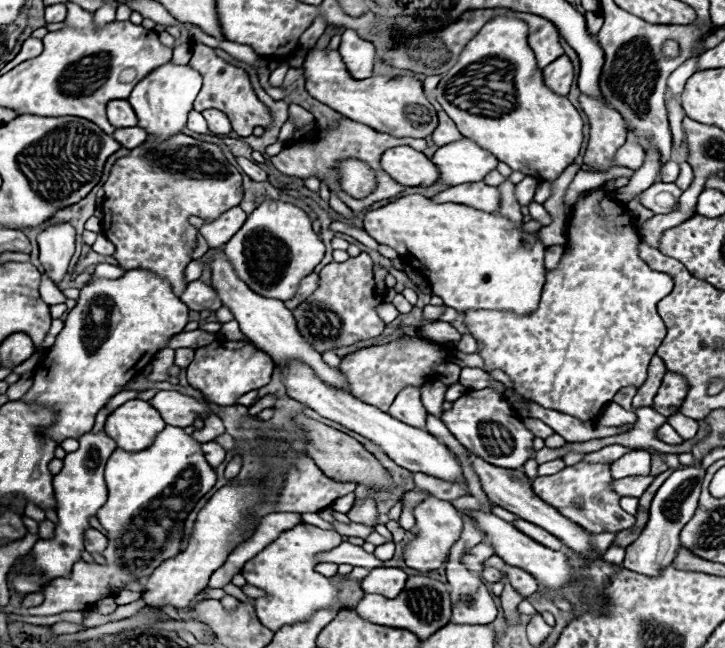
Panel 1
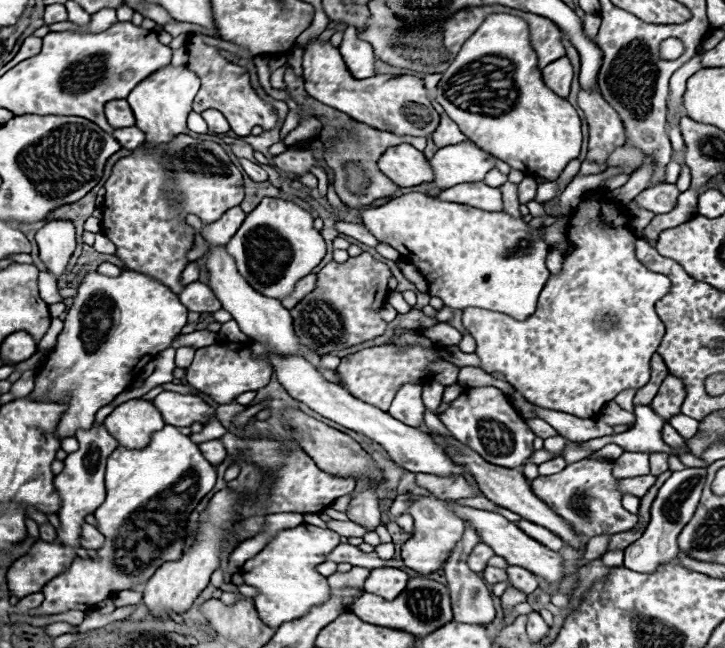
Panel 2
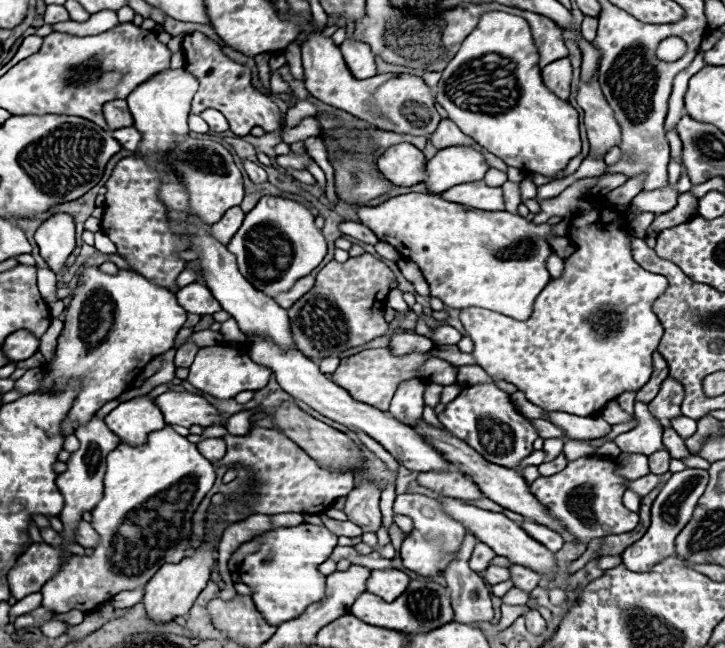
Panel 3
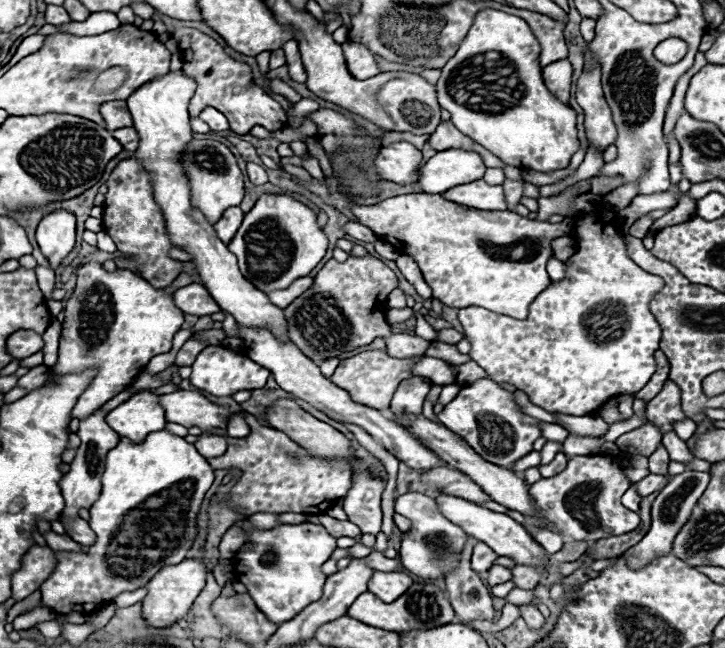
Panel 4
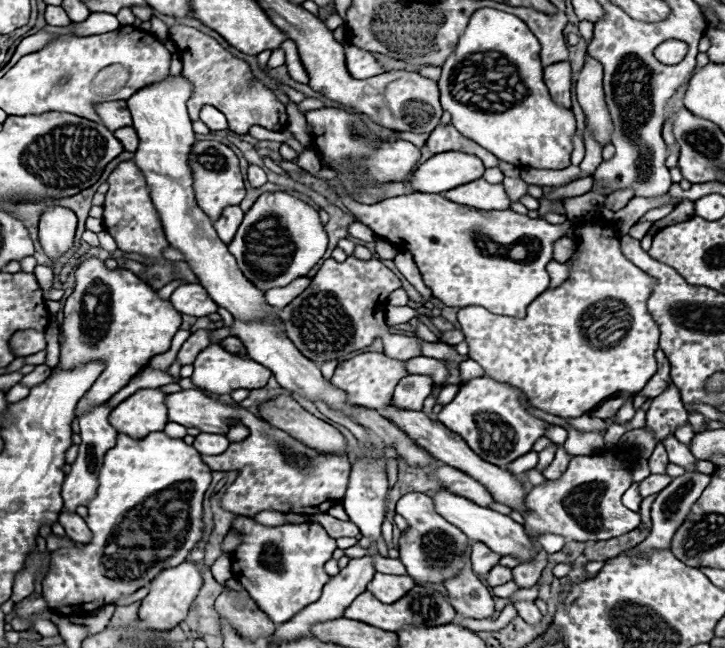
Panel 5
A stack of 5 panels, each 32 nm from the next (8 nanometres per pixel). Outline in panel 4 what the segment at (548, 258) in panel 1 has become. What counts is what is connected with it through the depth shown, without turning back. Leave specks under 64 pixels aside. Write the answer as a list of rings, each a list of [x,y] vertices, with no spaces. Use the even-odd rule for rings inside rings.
[[[554,256],[548,260],[548,274],[550,274],[552,282],[556,282],[556,280],[562,280],[562,278],[564,278],[564,270],[566,270],[564,262],[556,260]]]

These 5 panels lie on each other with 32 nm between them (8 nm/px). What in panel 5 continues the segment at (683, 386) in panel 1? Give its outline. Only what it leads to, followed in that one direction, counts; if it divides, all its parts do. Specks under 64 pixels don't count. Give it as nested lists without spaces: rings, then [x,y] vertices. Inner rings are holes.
[[[670,384],[660,396],[656,396],[646,412],[646,426],[656,432],[656,438],[662,442],[666,436],[674,434],[678,426],[688,420],[684,404],[680,400],[680,390]]]

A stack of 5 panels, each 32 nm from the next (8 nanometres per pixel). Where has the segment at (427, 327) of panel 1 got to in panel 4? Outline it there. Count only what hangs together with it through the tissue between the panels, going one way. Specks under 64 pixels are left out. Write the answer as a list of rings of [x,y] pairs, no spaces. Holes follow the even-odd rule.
[[[442,328],[436,330],[436,342],[444,342],[444,344],[458,344],[464,338],[464,334],[460,334],[454,328]]]

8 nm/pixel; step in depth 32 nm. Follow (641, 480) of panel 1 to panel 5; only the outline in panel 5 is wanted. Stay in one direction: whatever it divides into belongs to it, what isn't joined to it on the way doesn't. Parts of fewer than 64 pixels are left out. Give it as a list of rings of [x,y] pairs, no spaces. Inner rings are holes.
[[[650,474],[648,478],[644,478],[640,484],[638,484],[638,492],[642,498],[650,496],[650,494],[658,494],[660,490],[664,490],[664,486],[668,486],[672,478],[666,476],[666,474]]]

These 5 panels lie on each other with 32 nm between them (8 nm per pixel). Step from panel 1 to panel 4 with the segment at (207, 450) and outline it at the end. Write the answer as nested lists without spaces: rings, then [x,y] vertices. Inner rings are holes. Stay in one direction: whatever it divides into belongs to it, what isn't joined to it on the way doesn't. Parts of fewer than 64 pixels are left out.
[[[203,433],[200,435],[200,440],[194,444],[198,448],[198,452],[204,456],[204,458],[218,458],[224,454],[226,450],[226,438],[218,435],[208,435]]]

